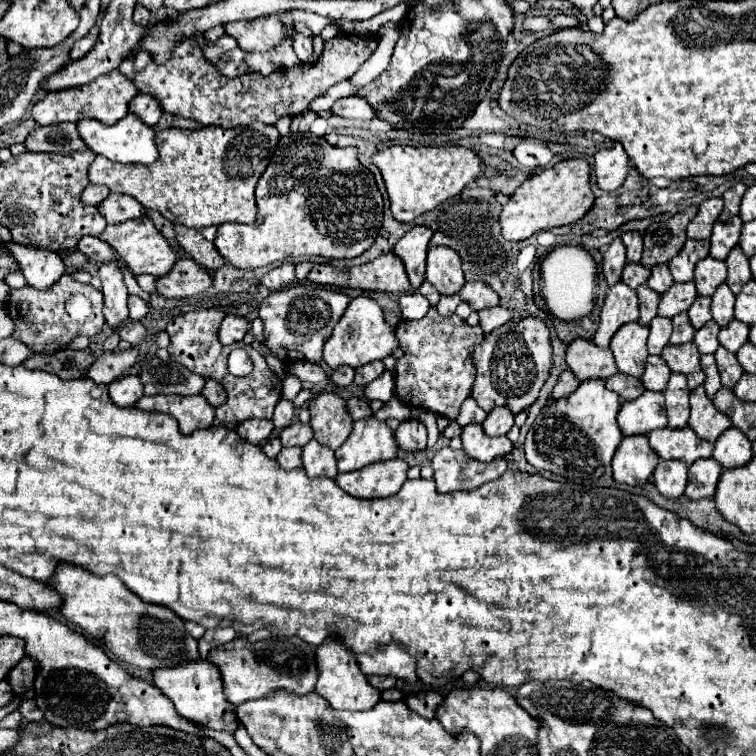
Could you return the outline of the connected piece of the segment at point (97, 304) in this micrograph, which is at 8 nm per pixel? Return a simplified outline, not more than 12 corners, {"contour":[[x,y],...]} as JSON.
{"contour":[[64,273],[4,303],[12,337],[56,353],[104,327],[102,293]]}

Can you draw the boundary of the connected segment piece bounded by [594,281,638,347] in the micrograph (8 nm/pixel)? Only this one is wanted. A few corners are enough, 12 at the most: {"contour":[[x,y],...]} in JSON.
{"contour":[[622,281],[608,289],[594,343],[638,319],[636,291]]}

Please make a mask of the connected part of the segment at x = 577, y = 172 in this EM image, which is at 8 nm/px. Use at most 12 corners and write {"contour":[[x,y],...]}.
{"contour":[[588,161],[530,175],[500,213],[522,241],[592,209]]}

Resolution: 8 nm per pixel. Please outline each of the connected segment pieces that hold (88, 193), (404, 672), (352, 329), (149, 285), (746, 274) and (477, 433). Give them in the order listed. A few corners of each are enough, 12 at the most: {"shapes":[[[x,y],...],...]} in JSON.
{"shapes":[[[88,185],[82,191],[86,205],[98,205],[108,197],[108,187]],[[398,645],[366,657],[366,675],[390,675],[416,685],[416,659]],[[362,295],[324,345],[330,369],[392,355],[380,305]],[[149,274],[136,278],[147,293],[156,292],[157,277]],[[736,245],[730,251],[728,287],[738,295],[752,279],[748,257]],[[482,425],[462,431],[464,451],[478,461],[492,461],[512,451],[512,441],[490,437]]]}

